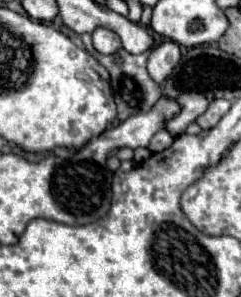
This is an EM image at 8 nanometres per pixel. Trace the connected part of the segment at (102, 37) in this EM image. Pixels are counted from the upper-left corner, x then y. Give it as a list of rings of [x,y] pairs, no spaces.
[[[95,30],[93,32],[93,46],[101,54],[115,54],[121,50],[121,38],[111,30]]]

